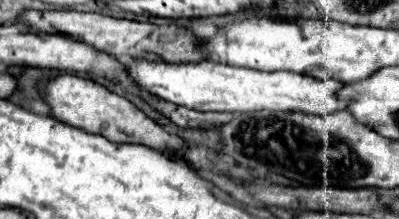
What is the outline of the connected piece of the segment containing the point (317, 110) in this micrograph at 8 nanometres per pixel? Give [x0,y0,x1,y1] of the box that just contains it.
[126,61,348,115]

